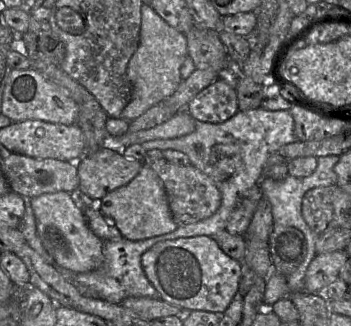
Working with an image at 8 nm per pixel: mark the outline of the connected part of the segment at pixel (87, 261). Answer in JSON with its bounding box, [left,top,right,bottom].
[31,191,104,274]

